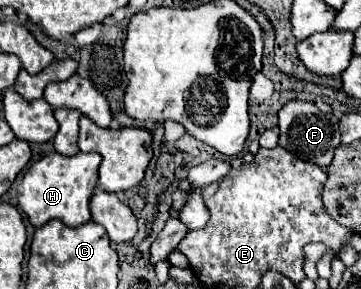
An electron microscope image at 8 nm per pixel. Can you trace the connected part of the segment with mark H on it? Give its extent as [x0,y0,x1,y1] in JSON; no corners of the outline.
[17,153,99,227]

